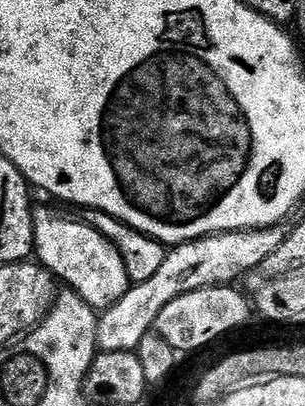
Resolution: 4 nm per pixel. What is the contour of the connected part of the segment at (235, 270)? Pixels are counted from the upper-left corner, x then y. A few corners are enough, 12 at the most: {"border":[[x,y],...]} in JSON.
{"border":[[286,231],[209,234],[168,251],[97,319],[101,350],[136,351],[179,296],[264,267]]}

